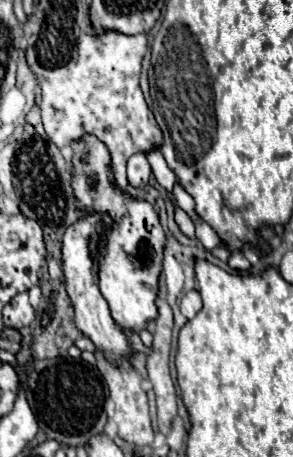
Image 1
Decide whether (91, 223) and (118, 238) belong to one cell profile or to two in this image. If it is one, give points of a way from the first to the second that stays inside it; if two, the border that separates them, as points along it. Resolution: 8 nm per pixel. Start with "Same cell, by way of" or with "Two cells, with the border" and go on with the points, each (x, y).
Two cells, with the border (84, 214), (108, 213), (113, 220), (110, 233), (101, 243), (98, 260), (100, 292), (106, 299), (113, 318)

